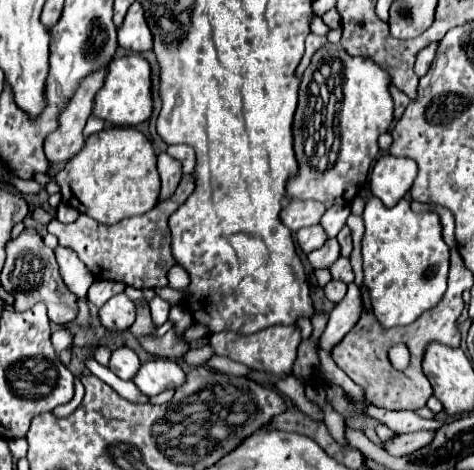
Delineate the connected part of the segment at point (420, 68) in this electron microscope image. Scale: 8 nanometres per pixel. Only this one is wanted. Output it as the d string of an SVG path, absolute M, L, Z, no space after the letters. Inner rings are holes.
M433 42L433 44L425 46L425 48L423 48L423 50L417 54L417 62L415 62L415 74L417 74L419 78L427 74L429 66L431 66L431 62L433 62L433 58L435 58L435 50L437 50L437 44Z

